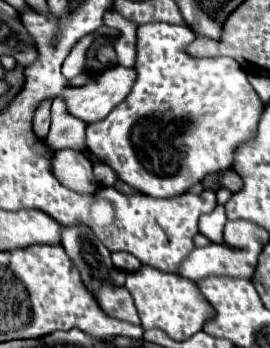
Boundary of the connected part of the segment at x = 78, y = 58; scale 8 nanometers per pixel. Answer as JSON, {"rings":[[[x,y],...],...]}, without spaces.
{"rings":[[[93,34],[81,38],[81,40],[75,44],[75,48],[71,50],[71,54],[67,56],[67,60],[65,60],[65,78],[67,78],[67,80],[73,78],[73,76],[77,76],[77,74],[85,68],[85,60],[87,60],[85,54],[87,54],[93,38],[95,38]]]}

